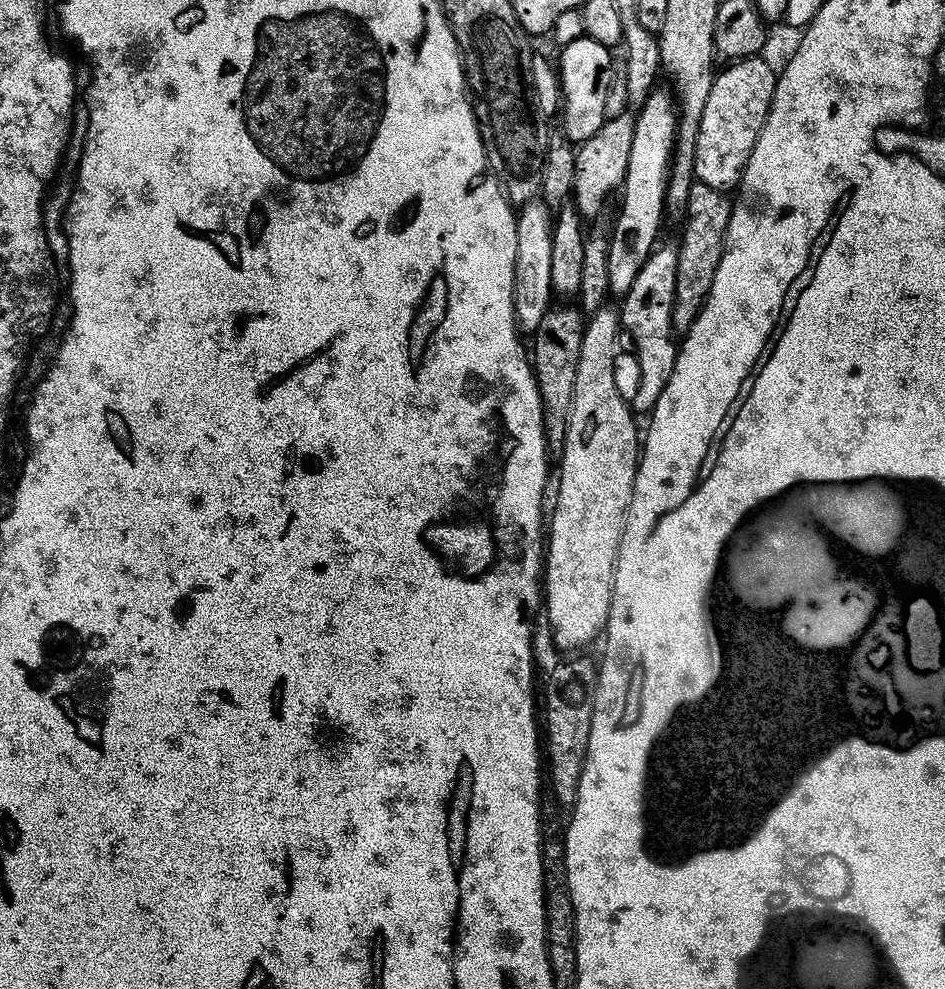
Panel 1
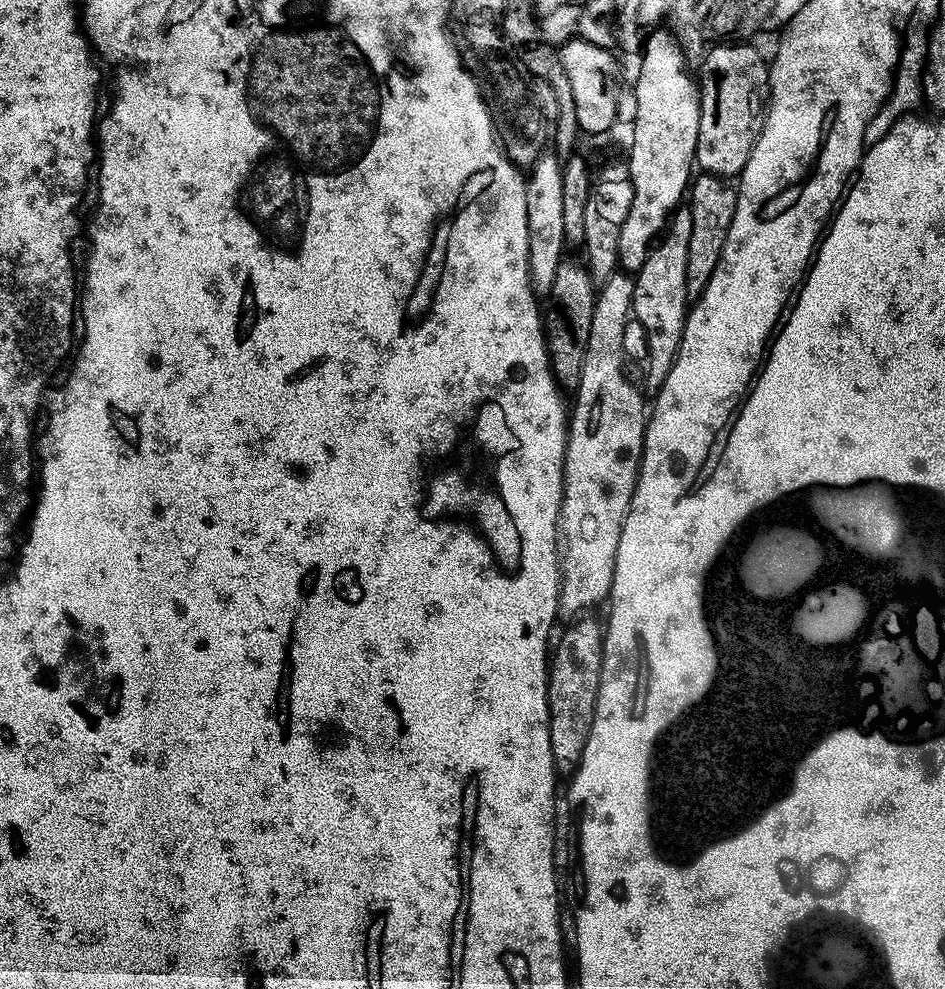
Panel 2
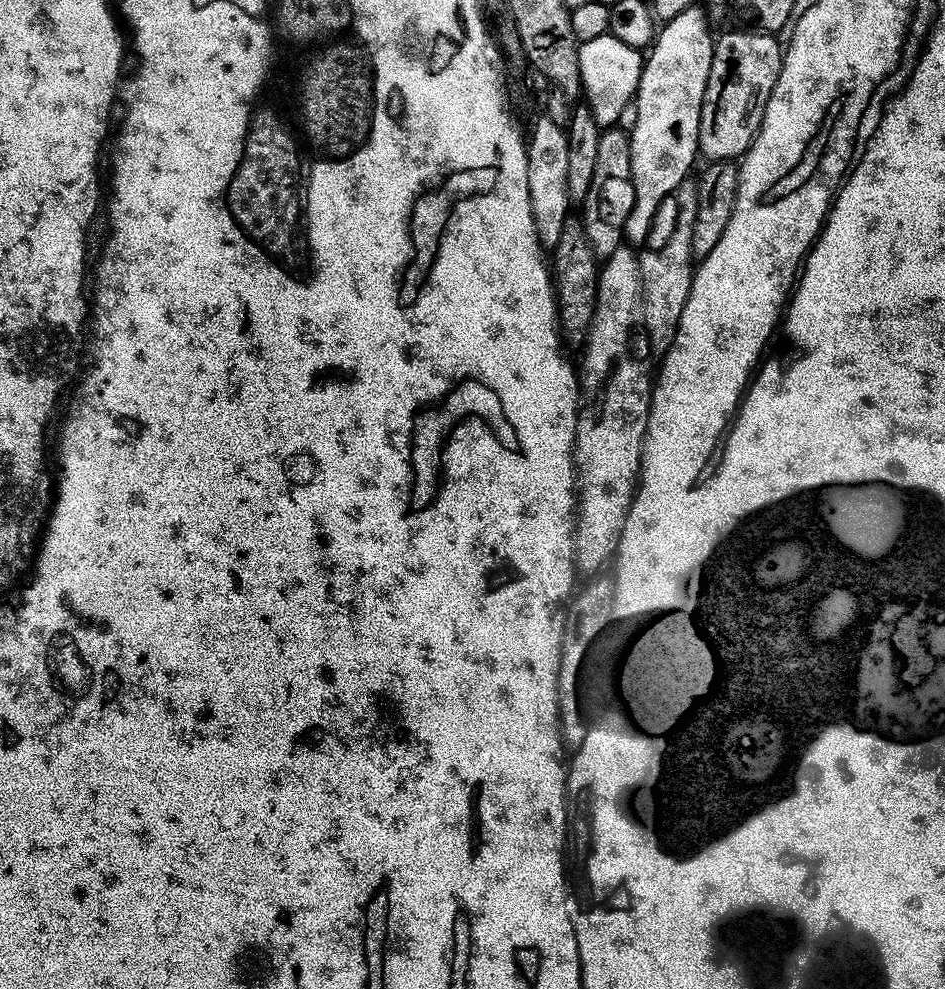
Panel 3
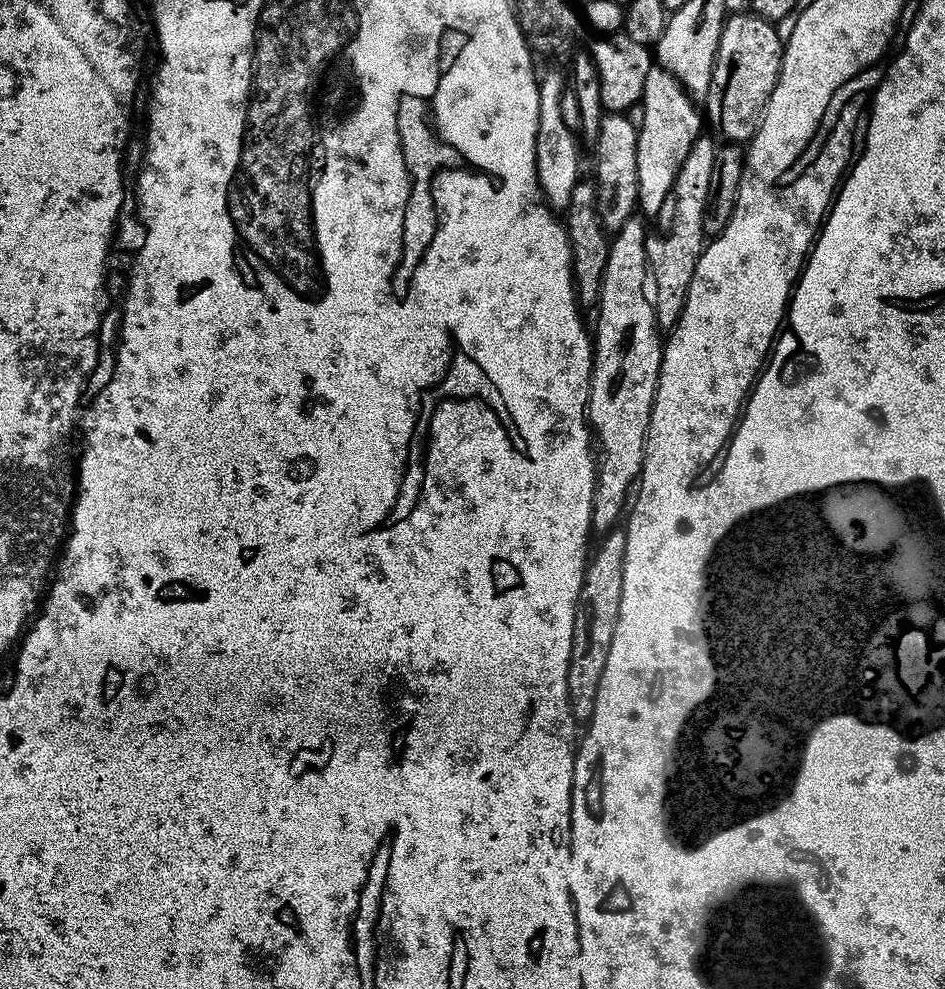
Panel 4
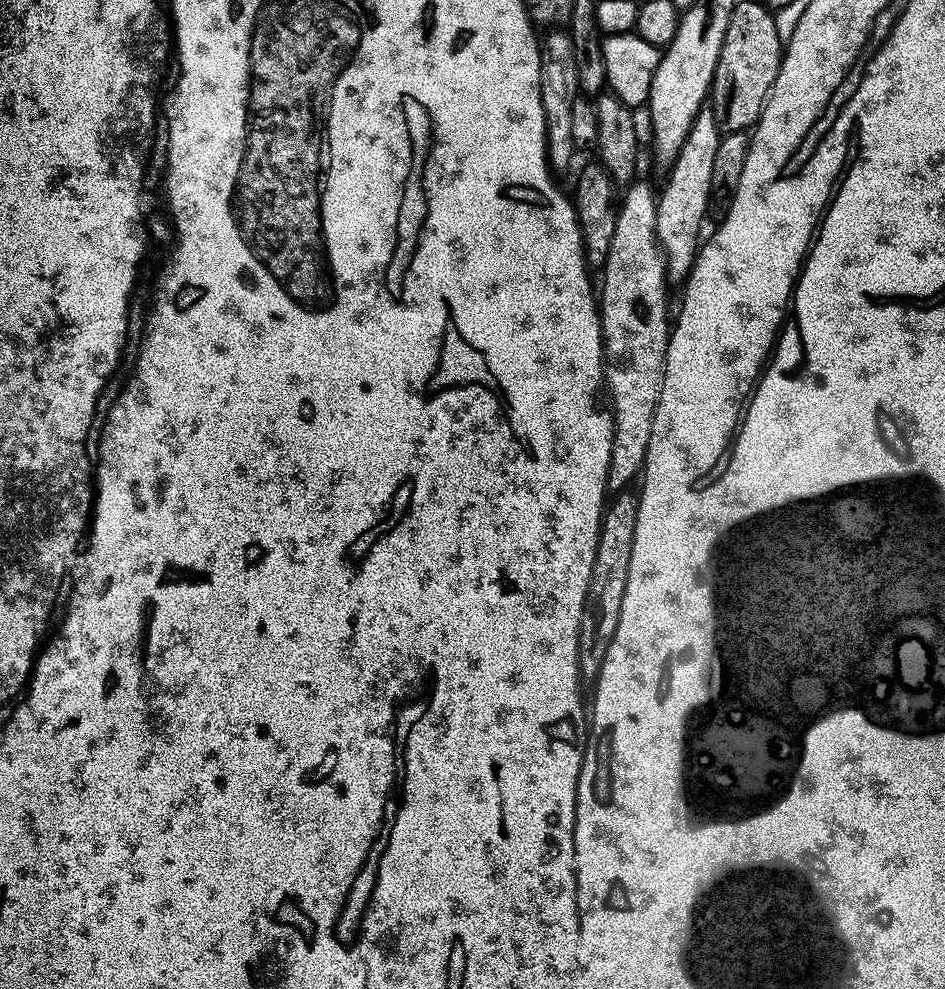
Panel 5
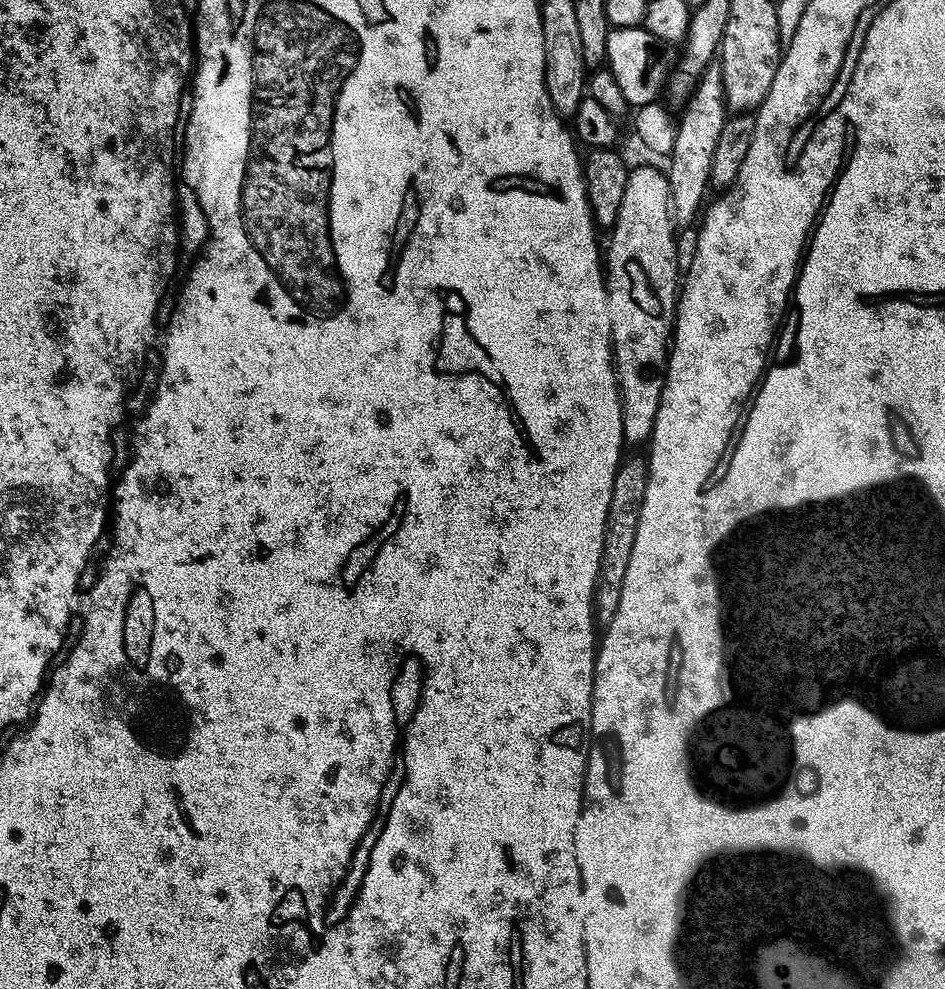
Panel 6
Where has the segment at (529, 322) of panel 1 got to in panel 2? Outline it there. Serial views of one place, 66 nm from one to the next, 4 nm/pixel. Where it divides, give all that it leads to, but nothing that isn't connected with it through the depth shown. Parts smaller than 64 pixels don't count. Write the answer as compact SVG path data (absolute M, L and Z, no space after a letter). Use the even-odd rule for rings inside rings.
M545 150L534 161L526 183L526 214L528 215L528 271L532 277L532 291L547 294L560 261L565 259L564 223L562 222L562 160L555 151Z

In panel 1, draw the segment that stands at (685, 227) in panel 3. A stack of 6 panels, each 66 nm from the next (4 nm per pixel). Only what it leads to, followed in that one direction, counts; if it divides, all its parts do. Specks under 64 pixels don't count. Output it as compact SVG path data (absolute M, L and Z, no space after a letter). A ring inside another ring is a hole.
M657 247L648 255L648 261L638 270L634 286L619 301L618 315L625 333L632 335L636 343L636 364L640 367L640 385L636 393L630 396L630 407L633 413L651 413L658 402L666 382L670 382L674 362L678 351L677 341L672 341L672 311L674 310L674 282L678 276L678 251L675 247Z

